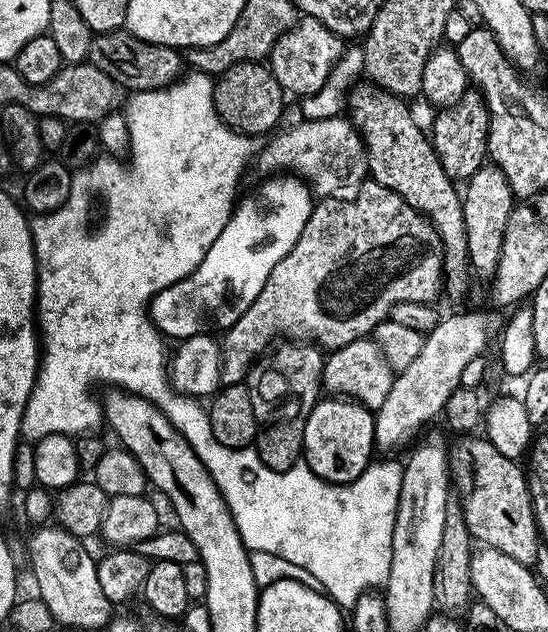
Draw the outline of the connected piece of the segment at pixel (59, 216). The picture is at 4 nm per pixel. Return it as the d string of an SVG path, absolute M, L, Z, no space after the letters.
M193 70L191 73L171 83L168 87L154 89L153 91L137 91L129 94L128 108L123 108L125 121L129 125L129 152L132 164L123 167L119 158L113 158L109 154L101 154L92 160L86 167L79 168L72 176L70 185L70 197L66 197L66 205L62 209L54 209L45 215L37 215L31 220L32 244L36 254L36 321L38 324L38 335L42 340L42 354L40 357L40 369L36 372L36 383L28 398L28 404L24 410L24 416L20 422L20 433L25 440L35 441L47 435L71 435L79 437L85 433L92 433L97 430L96 426L102 423L102 403L99 398L92 396L92 386L95 383L108 383L109 388L128 391L132 395L143 395L145 399L152 400L152 404L176 426L178 433L186 437L186 441L198 453L198 457L206 465L210 477L218 485L226 505L236 522L238 533L242 537L245 547L249 552L261 551L264 555L277 555L285 559L292 567L301 567L309 580L315 581L330 596L333 603L341 609L350 609L367 591L380 589L385 586L390 577L391 567L391 541L394 540L395 515L398 513L399 493L402 488L402 475L404 463L395 463L392 457L388 457L385 463L373 461L368 464L367 469L361 473L352 483L328 483L322 477L318 477L308 468L307 463L301 461L289 471L272 471L263 461L260 455L252 447L227 447L224 440L216 439L210 429L210 417L207 410L202 406L201 400L191 395L182 395L172 390L170 386L170 355L164 352L165 336L161 335L152 324L148 314L148 304L153 297L162 289L182 281L198 265L202 265L202 257L210 253L210 245L218 241L218 233L226 229L228 219L234 210L237 202L236 186L240 183L240 174L244 166L253 162L258 151L258 143L251 135L241 135L232 127L228 127L222 117L214 109L214 86L213 76L204 74L201 71Z

